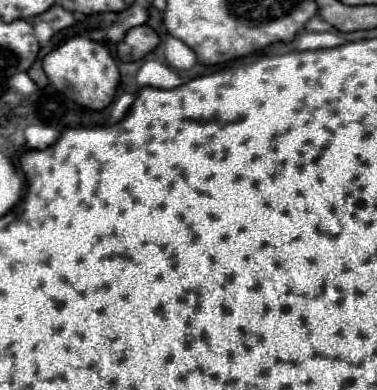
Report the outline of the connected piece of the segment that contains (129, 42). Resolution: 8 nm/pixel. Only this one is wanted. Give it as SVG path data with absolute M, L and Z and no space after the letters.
M148 24L136 26L128 30L126 38L118 44L118 58L124 62L142 60L158 46L158 42L160 42L160 36Z

